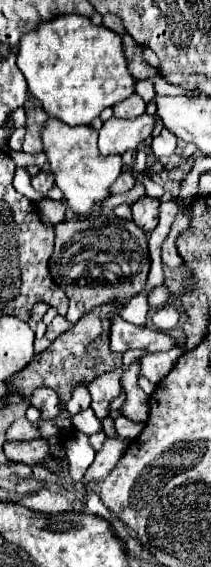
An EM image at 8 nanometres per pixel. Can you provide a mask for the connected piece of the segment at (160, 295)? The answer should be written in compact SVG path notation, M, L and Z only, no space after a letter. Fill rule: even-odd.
M165 285L153 288L148 293L148 305L151 309L157 310L166 305L169 298L169 292Z

